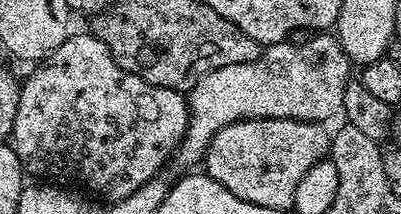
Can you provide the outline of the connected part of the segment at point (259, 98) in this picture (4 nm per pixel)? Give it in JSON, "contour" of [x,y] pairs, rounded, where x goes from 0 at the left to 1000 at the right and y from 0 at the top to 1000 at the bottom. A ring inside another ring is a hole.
{"contour":[[[793,159],[786,187],[763,187],[756,206],[723,206],[733,196],[706,196],[698,206],[671,210],[656,238],[648,271],[638,271],[628,290],[608,290],[606,299],[571,299],[556,318],[541,318],[521,336],[509,364],[499,364],[489,383],[489,402],[476,411],[469,435],[469,481],[474,491],[474,565],[464,593],[464,621],[444,682],[439,748],[454,766],[484,766],[506,743],[514,720],[514,687],[529,664],[534,631],[549,607],[559,607],[559,589],[569,589],[591,561],[646,561],[648,551],[718,551],[721,561],[778,561],[786,570],[813,570],[820,542],[845,537],[853,523],[853,481],[858,477],[858,421],[878,369],[878,290],[863,266],[863,243],[848,215],[840,164],[833,159]]]}

